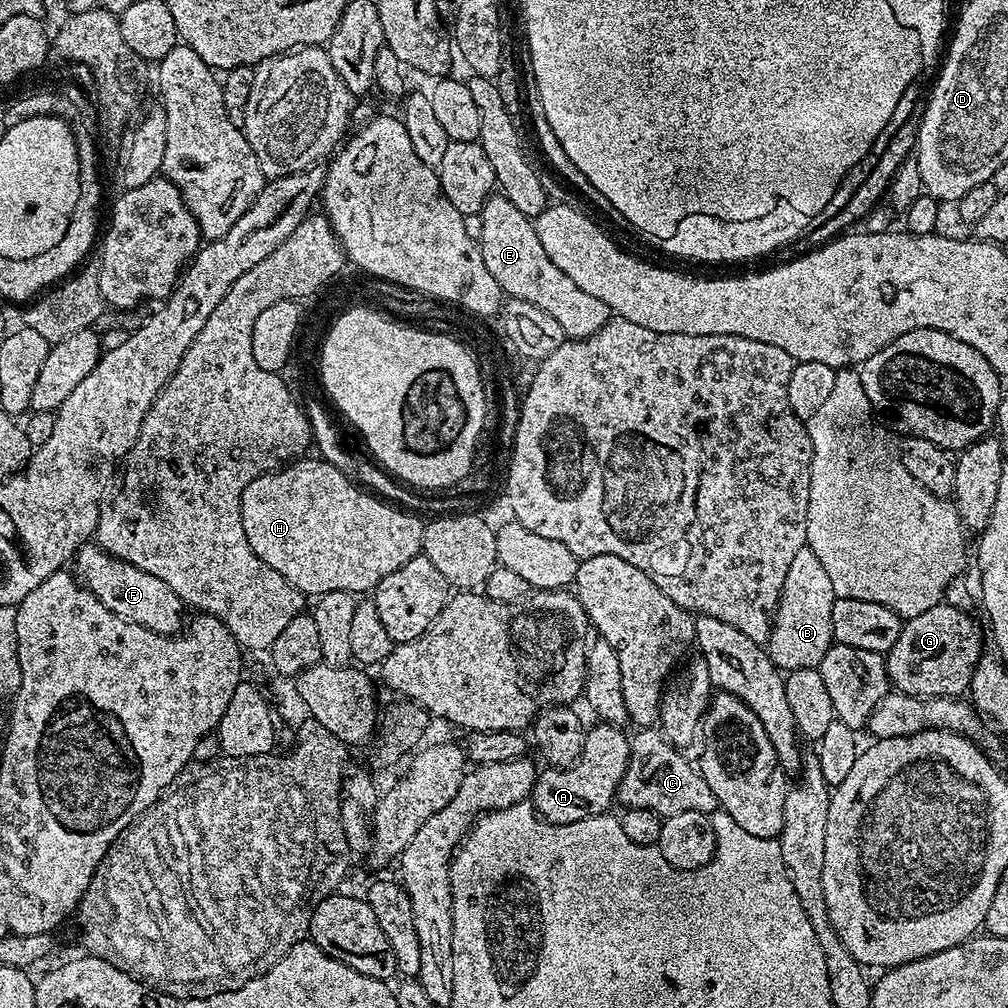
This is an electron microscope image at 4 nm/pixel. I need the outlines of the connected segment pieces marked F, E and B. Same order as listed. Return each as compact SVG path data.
M95 542L78 549L75 564L75 571L84 587L92 591L106 610L118 614L118 618L126 618L126 622L146 626L146 630L154 630L163 636L175 636L185 627L186 605L174 590L170 590L170 586L166 586L166 582L162 582L162 578L154 578L154 574L146 574L146 570L138 570L138 566L130 562L114 558Z
M494 194L484 204L480 212L482 218L482 236L479 241L482 262L486 262L486 270L494 274L494 282L498 282L501 293L505 297L522 298L526 302L534 302L538 310L546 310L558 326L562 326L565 337L569 340L581 340L594 334L610 319L606 302L586 294L566 278L550 258L546 258L546 250L542 250L542 242L538 242L535 223L522 214L522 210L514 207L502 194Z
M809 548L798 550L790 570L786 570L786 582L782 585L782 598L776 607L776 619L772 622L772 633L766 645L768 657L781 670L794 668L819 668L826 650L834 643L832 611L837 596L818 554Z

